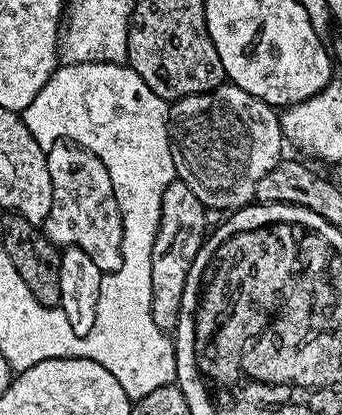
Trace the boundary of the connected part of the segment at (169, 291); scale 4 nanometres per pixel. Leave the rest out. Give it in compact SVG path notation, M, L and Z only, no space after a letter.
M176 179L164 191L164 203L160 207L160 227L156 231L152 247L152 319L156 319L156 327L172 331L178 326L184 283L188 279L188 271L192 271L192 263L202 242L208 236L206 216L206 206L200 203L200 199L196 199L188 183Z

